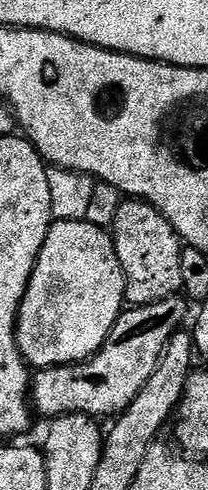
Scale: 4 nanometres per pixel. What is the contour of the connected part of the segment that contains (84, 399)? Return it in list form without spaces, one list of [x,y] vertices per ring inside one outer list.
[[[181,295],[169,296],[155,304],[127,307],[95,356],[79,364],[61,364],[33,373],[28,388],[33,411],[45,418],[68,414],[95,418],[121,416],[136,394],[144,390],[144,382],[152,378],[152,370],[156,370],[168,342],[185,325],[182,323],[186,320],[186,307],[187,301]]]

